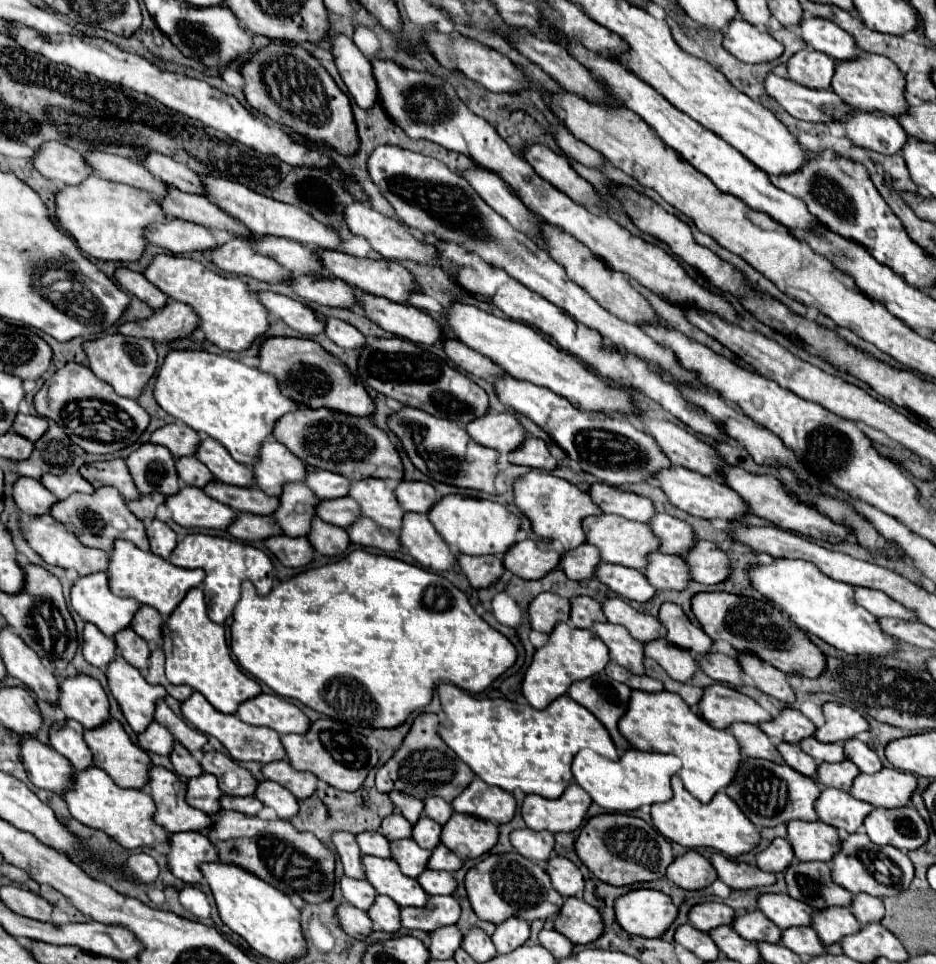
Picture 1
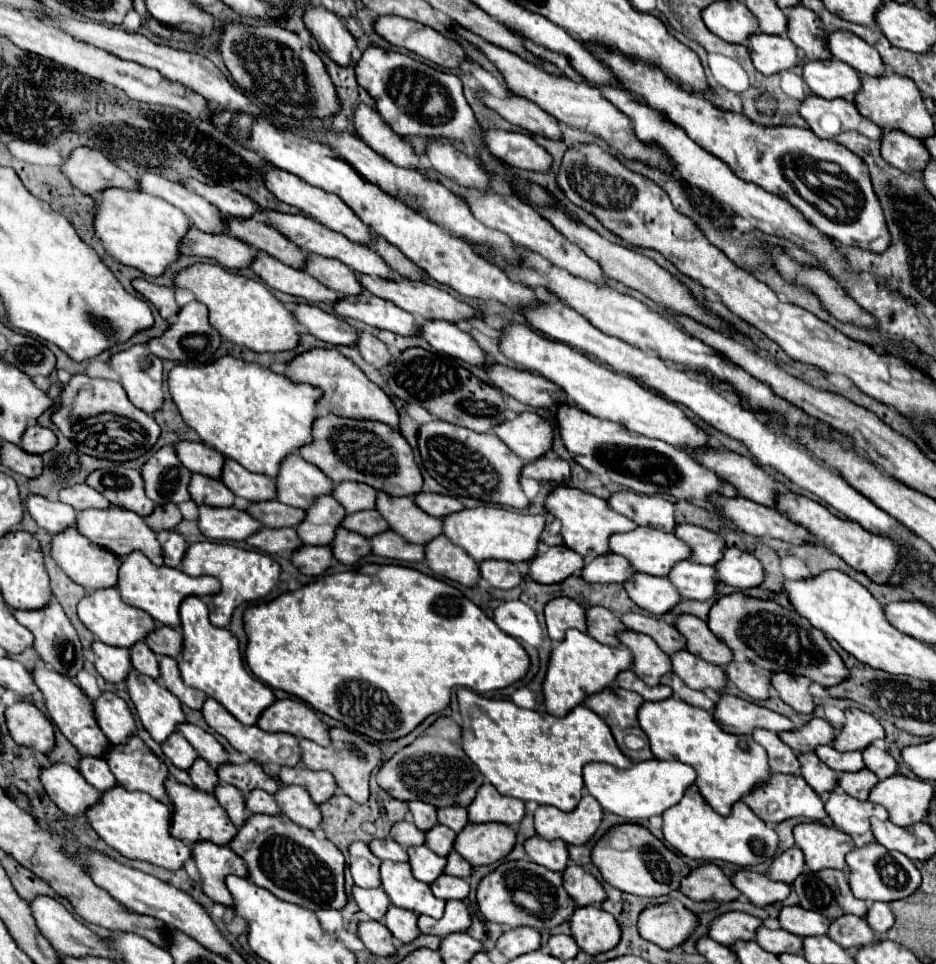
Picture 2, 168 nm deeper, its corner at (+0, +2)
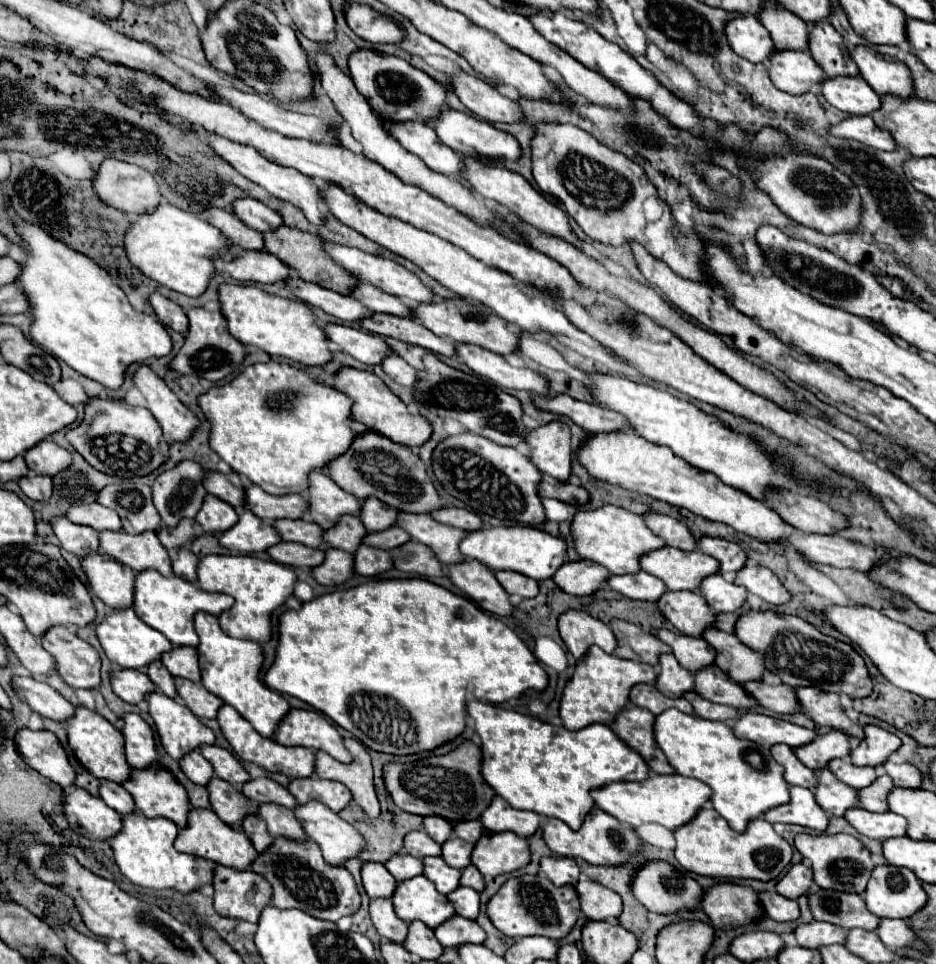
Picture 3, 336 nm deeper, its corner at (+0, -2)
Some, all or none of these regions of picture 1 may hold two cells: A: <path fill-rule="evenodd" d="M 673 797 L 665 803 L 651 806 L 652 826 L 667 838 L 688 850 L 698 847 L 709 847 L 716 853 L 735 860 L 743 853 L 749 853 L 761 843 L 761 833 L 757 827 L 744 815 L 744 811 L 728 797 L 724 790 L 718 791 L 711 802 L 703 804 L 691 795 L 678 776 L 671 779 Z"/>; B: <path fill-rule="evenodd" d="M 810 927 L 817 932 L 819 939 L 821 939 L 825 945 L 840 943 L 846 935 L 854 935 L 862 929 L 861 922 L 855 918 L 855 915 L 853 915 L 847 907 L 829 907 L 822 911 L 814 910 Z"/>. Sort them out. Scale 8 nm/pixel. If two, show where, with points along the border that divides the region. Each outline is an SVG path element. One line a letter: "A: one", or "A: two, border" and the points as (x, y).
A: one
B: one

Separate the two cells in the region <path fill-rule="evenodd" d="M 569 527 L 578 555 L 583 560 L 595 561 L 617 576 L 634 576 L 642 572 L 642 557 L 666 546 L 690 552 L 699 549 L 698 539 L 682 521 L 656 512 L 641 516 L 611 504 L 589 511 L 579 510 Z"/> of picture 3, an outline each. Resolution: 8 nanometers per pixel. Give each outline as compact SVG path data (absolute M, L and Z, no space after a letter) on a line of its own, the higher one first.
M604 505L589 511L579 510L569 527L578 555L583 560L595 561L617 576L634 576L642 572L642 557L666 547L665 541L649 529L644 516L616 505Z
M656 512L647 513L644 518L649 529L661 537L666 546L690 552L699 549L698 539L682 521Z

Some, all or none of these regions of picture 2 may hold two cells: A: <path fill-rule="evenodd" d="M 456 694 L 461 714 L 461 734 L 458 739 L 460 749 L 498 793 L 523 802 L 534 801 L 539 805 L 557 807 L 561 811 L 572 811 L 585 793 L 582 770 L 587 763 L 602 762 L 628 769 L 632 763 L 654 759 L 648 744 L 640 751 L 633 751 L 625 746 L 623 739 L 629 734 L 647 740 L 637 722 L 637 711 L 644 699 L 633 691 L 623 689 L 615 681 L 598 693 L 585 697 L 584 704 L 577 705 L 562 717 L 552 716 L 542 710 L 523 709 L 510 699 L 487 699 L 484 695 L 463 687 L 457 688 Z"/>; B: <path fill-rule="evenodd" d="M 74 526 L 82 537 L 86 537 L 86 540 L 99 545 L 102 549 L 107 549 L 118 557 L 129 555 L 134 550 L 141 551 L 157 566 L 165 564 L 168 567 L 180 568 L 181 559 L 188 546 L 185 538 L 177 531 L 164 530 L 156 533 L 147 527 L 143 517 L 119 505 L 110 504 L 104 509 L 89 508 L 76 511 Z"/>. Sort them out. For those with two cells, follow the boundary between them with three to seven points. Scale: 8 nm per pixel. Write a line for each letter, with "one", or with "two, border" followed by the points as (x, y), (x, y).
A: two, border (583, 704), (590, 708), (607, 725), (618, 748), (632, 762)
B: two, border (157, 533), (157, 540), (160, 544), (162, 561), (164, 563)

